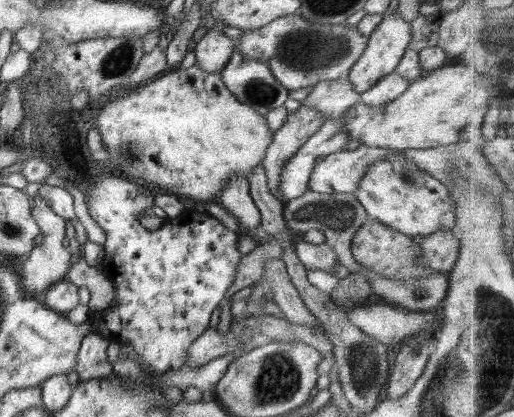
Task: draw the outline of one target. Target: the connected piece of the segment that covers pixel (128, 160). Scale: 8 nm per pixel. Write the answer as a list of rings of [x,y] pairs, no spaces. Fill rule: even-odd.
[[[199,64],[187,69],[175,67],[162,77],[147,80],[115,96],[113,101],[107,101],[101,107],[96,122],[109,155],[105,163],[107,173],[143,179],[160,185],[164,193],[187,195],[202,202],[216,200],[229,178],[243,176],[248,179],[254,167],[262,163],[273,135],[266,116],[241,103],[227,89],[221,73],[206,72]]]

